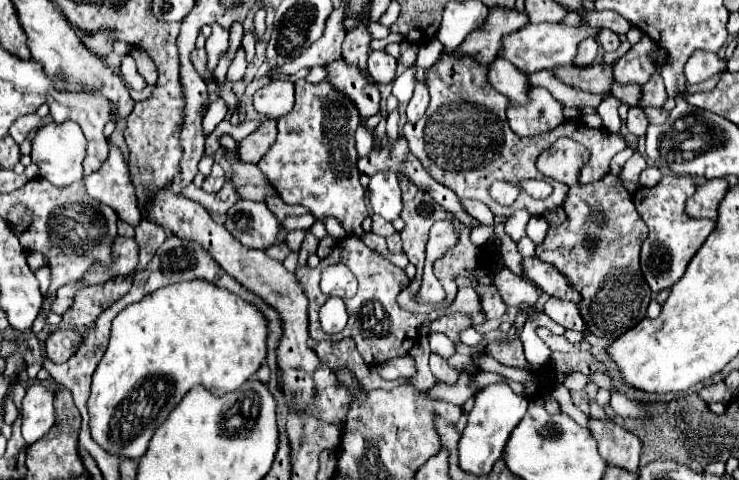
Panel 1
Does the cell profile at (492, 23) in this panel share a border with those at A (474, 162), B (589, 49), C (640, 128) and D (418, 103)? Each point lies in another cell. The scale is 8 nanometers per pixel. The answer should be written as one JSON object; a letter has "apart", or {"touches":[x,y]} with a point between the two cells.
{"A":{"touches":[471,56]},"B":"apart","C":"apart","D":"apart"}

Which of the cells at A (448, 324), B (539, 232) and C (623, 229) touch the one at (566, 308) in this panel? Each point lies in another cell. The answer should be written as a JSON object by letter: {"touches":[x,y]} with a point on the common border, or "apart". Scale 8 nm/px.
{"A":"apart","B":"apart","C":{"touches":[581,315]}}

